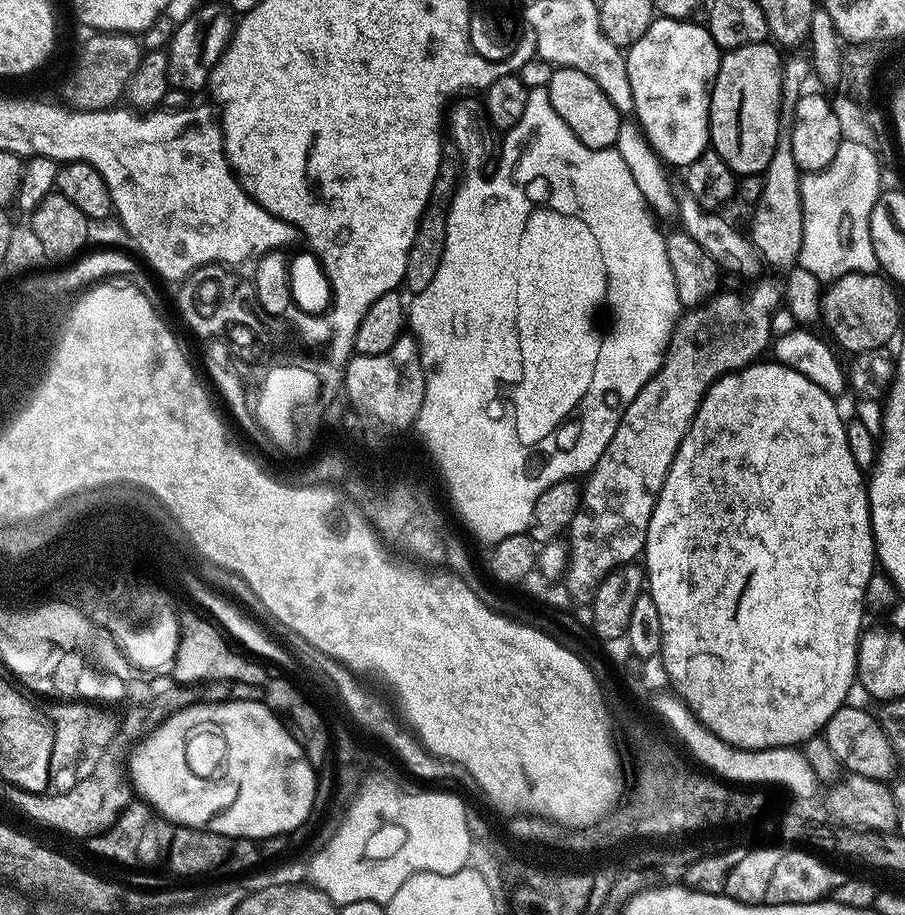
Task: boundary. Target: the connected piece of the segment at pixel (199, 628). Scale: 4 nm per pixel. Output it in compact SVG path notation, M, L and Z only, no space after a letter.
M192 610L181 611L178 615L179 644L170 668L170 675L173 679L179 684L192 684L204 680L225 680L228 683L240 681L265 687L270 679L270 672L267 672L261 665L263 663L246 657L243 653L240 655L234 652L229 648L229 641L221 629L199 611Z

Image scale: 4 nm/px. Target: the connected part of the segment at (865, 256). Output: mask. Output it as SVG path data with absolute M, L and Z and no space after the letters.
M844 140L838 146L838 154L834 154L834 162L830 162L830 166L826 166L821 172L810 172L800 177L800 196L812 196L812 212L808 212L808 220L812 220L816 212L824 212L824 200L816 200L816 188L812 188L812 180L828 180L828 220L832 220L836 228L824 228L824 232L828 232L828 236L836 236L836 240L802 238L802 244L808 244L808 248L812 248L810 274L816 276L821 282L831 282L839 278L836 275L836 268L844 268L844 276L850 274L848 268L854 269L855 272L859 272L862 268L868 268L871 272L877 271L876 255L870 238L870 214L874 210L874 202L882 191L880 187L882 164L881 161L876 161L876 154L871 148Z

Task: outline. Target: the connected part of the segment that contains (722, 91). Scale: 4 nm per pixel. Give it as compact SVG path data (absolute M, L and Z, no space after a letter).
M765 42L727 49L720 57L716 81L711 86L708 98L708 134L711 151L717 152L722 162L726 162L726 166L730 166L737 177L763 173L776 153L776 143L782 135L780 99L785 66L780 55L781 49L775 43Z

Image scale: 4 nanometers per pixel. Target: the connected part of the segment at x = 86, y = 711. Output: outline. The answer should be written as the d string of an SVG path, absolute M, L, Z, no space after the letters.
M66 700L54 705L46 712L55 734L48 781L49 789L60 794L72 790L77 783L90 776L93 768L99 767L103 761L101 755L114 738L119 737L121 715L112 708L84 700Z

